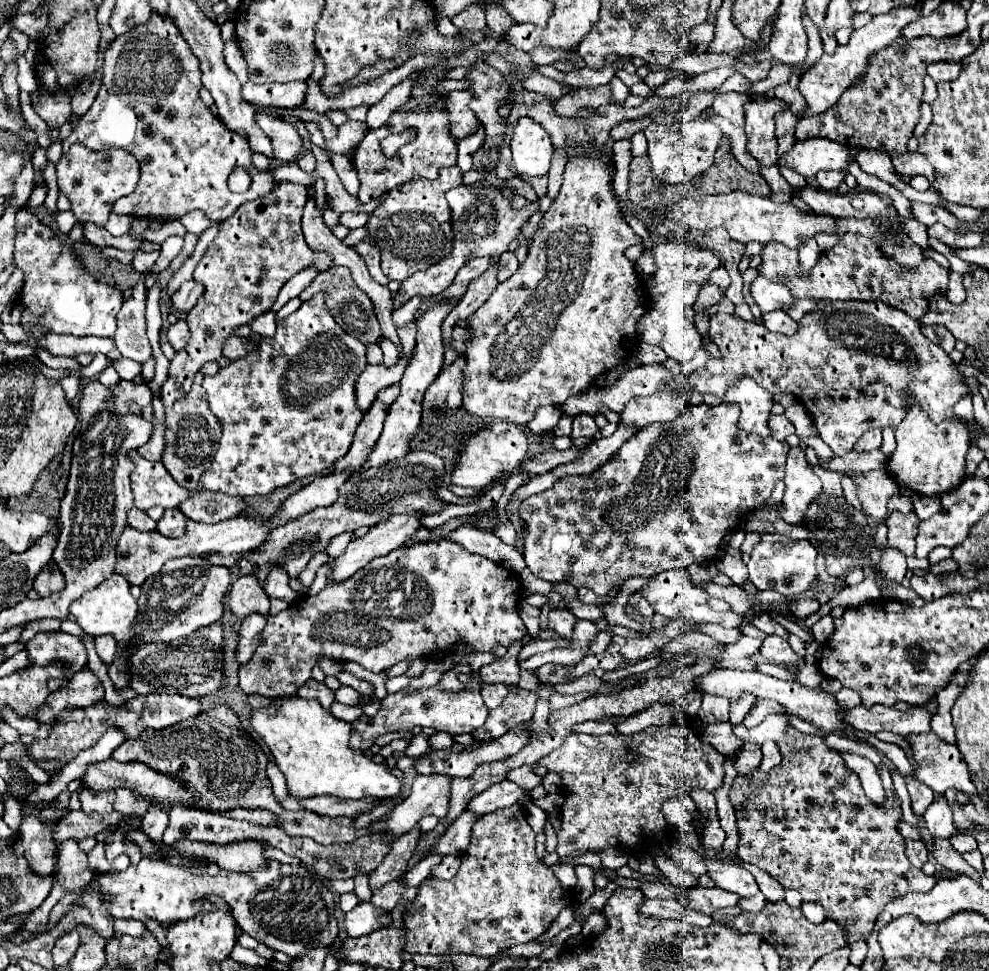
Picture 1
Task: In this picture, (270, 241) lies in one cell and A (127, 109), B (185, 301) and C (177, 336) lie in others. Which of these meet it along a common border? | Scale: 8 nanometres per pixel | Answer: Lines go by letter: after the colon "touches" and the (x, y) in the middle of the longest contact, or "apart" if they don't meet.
A: touches (248, 201)
B: touches (199, 298)
C: touches (189, 333)

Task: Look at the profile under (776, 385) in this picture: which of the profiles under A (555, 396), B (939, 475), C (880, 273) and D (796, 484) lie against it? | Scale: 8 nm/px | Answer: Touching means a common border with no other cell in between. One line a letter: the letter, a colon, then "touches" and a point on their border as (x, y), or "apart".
A: touches (577, 395)
B: touches (926, 414)
C: touches (872, 300)
D: apart

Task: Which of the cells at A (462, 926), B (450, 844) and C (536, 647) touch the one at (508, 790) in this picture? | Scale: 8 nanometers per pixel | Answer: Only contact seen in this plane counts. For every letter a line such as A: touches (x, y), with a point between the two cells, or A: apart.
A: touches (500, 807)
B: touches (474, 811)
C: apart

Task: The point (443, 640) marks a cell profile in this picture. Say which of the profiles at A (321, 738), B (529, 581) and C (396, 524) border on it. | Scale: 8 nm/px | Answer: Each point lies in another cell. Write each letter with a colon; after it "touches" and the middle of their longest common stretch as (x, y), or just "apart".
A: touches (283, 696)
B: touches (520, 581)
C: touches (367, 563)

